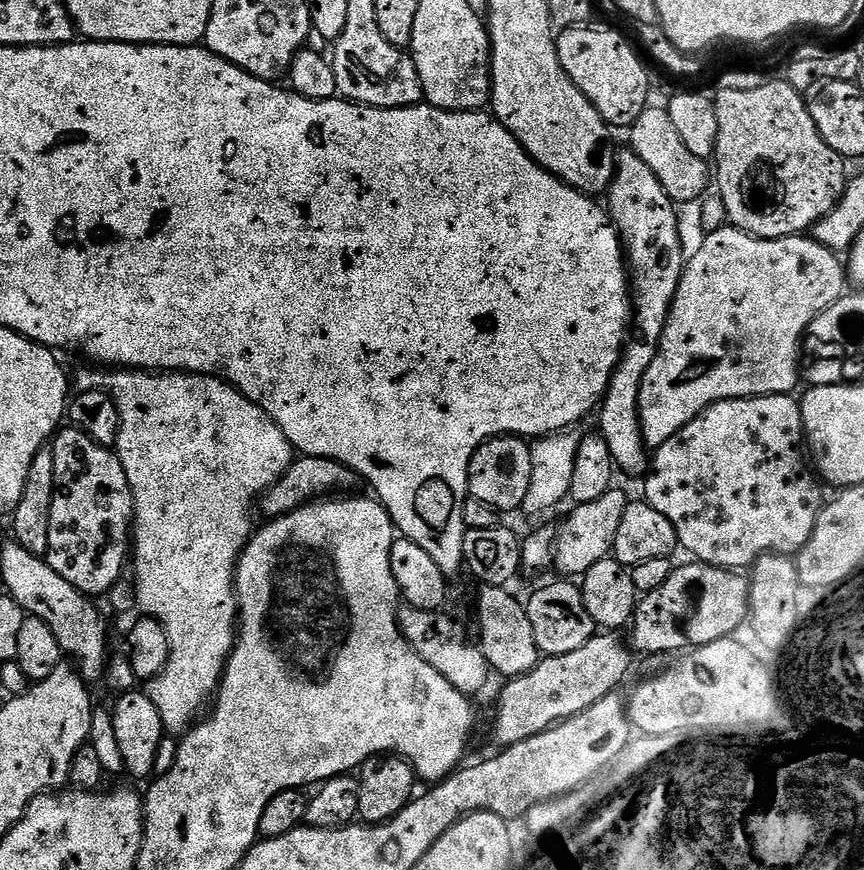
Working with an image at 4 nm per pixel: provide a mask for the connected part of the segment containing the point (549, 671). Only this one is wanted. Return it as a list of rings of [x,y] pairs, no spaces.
[[[594,635],[590,638],[590,642],[586,642],[586,646],[578,646],[578,650],[570,650],[570,654],[565,656],[544,656],[540,664],[534,666],[534,670],[511,677],[496,700],[496,721],[492,724],[492,736],[500,743],[499,747],[505,749],[512,744],[526,742],[526,738],[542,734],[553,724],[568,720],[574,714],[582,714],[582,710],[594,706],[594,702],[613,695],[619,689],[616,687],[627,678],[628,671],[632,668],[633,656],[631,651],[628,653],[624,649],[623,642],[616,636],[619,635]]]

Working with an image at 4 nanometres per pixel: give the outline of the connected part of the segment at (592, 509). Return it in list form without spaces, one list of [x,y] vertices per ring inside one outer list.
[[[619,486],[608,489],[602,498],[594,502],[575,505],[572,513],[564,520],[564,525],[559,525],[554,545],[554,568],[564,578],[580,578],[594,566],[594,562],[609,559],[612,547],[618,534],[618,526],[622,522],[622,514],[626,514],[626,506],[630,502]]]

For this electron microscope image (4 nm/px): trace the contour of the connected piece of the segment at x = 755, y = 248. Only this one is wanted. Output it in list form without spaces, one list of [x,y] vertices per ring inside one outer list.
[[[723,226],[709,231],[701,242],[700,249],[696,253],[687,257],[684,272],[680,275],[678,290],[674,294],[672,309],[668,311],[668,325],[664,327],[664,333],[656,346],[654,362],[646,370],[646,374],[640,383],[640,397],[638,406],[640,407],[640,431],[646,437],[646,444],[649,449],[655,450],[682,426],[694,422],[698,414],[702,414],[712,404],[717,404],[723,400],[741,400],[747,396],[782,396],[795,393],[796,383],[802,380],[802,368],[800,372],[800,339],[805,339],[808,325],[816,321],[816,316],[822,314],[834,302],[838,302],[840,297],[845,295],[846,288],[846,268],[841,257],[832,252],[824,244],[820,244],[811,235],[801,234],[799,236],[787,236],[786,238],[774,238],[773,240],[763,240],[757,236],[751,236],[749,232],[743,232],[740,228]]]

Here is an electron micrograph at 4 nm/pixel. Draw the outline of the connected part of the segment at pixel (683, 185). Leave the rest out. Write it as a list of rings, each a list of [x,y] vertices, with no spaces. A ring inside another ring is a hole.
[[[649,105],[642,114],[629,125],[627,134],[629,147],[654,171],[673,203],[682,205],[694,200],[699,201],[705,195],[705,188],[710,184],[710,168],[707,161],[694,157],[694,154],[683,145],[678,130],[671,121],[665,107]]]

